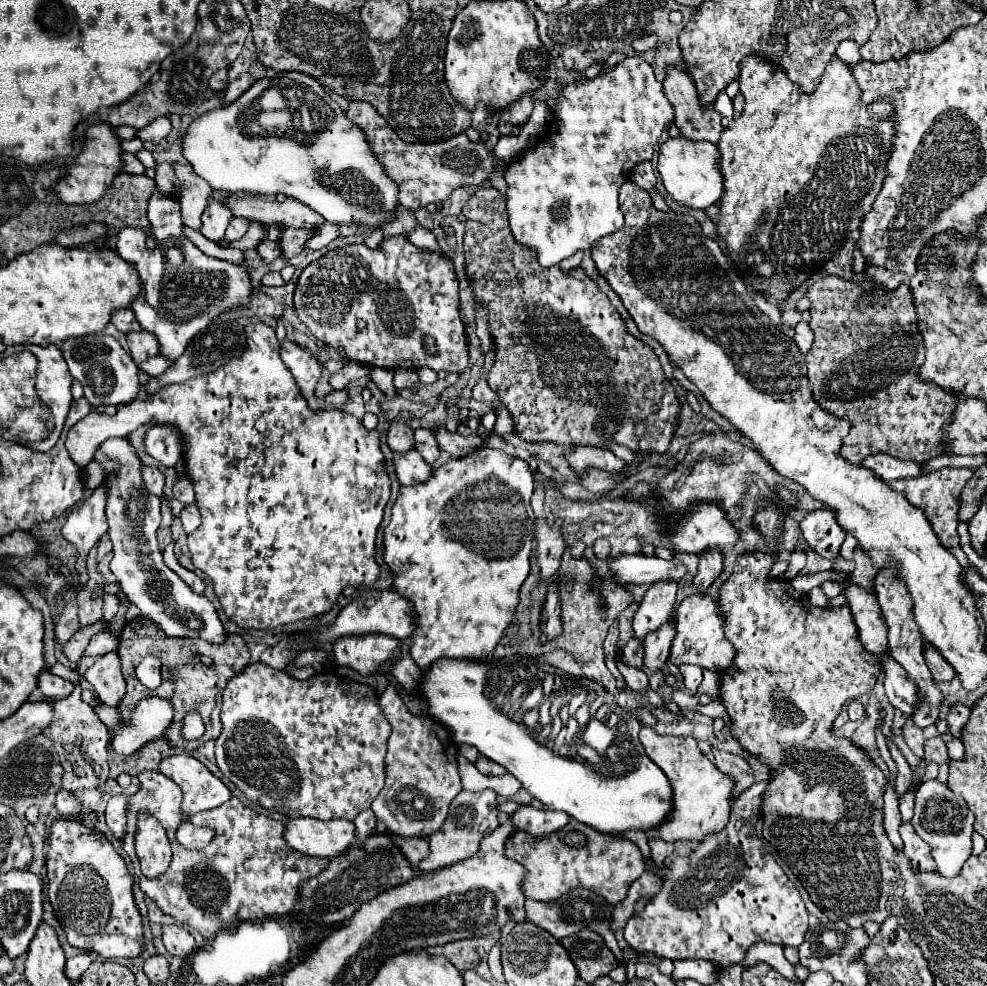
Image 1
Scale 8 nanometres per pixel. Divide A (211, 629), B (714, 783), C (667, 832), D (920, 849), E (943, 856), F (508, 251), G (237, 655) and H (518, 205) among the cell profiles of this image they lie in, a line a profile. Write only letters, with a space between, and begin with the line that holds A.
A
B C
D
E
F
G
H

